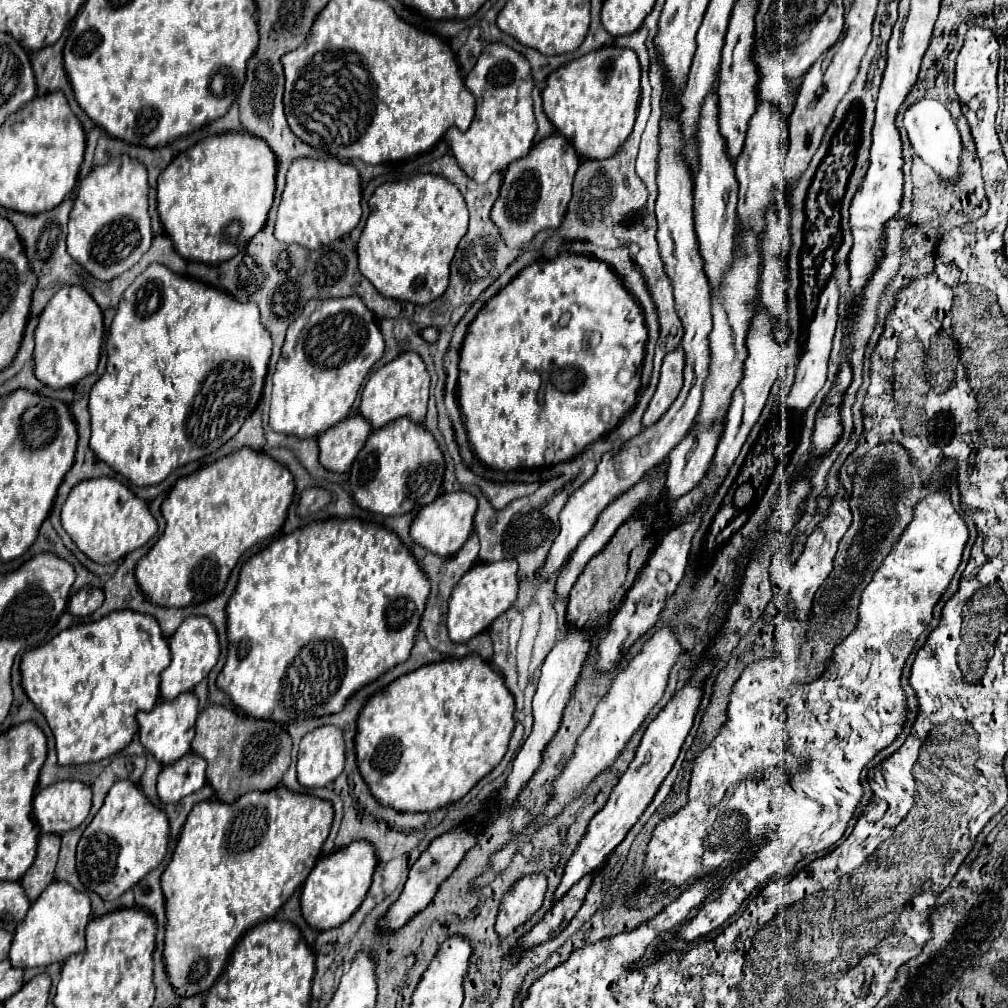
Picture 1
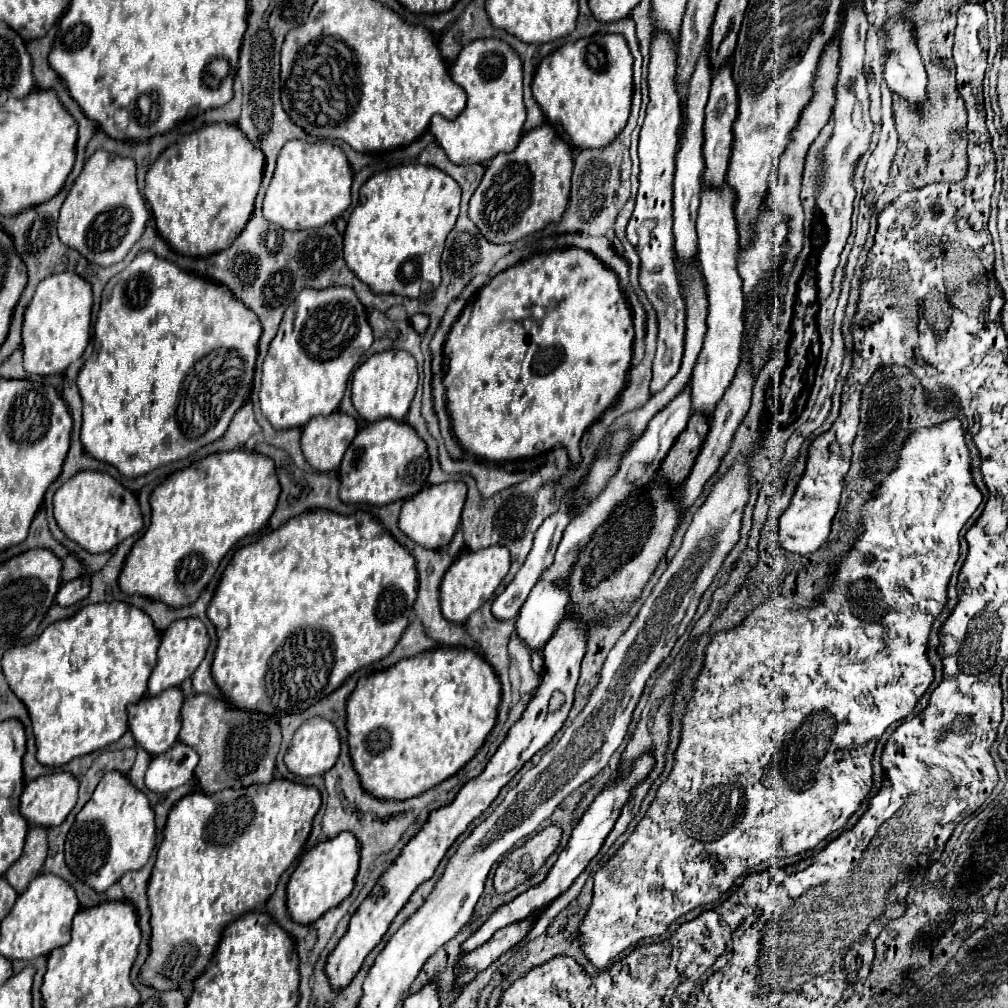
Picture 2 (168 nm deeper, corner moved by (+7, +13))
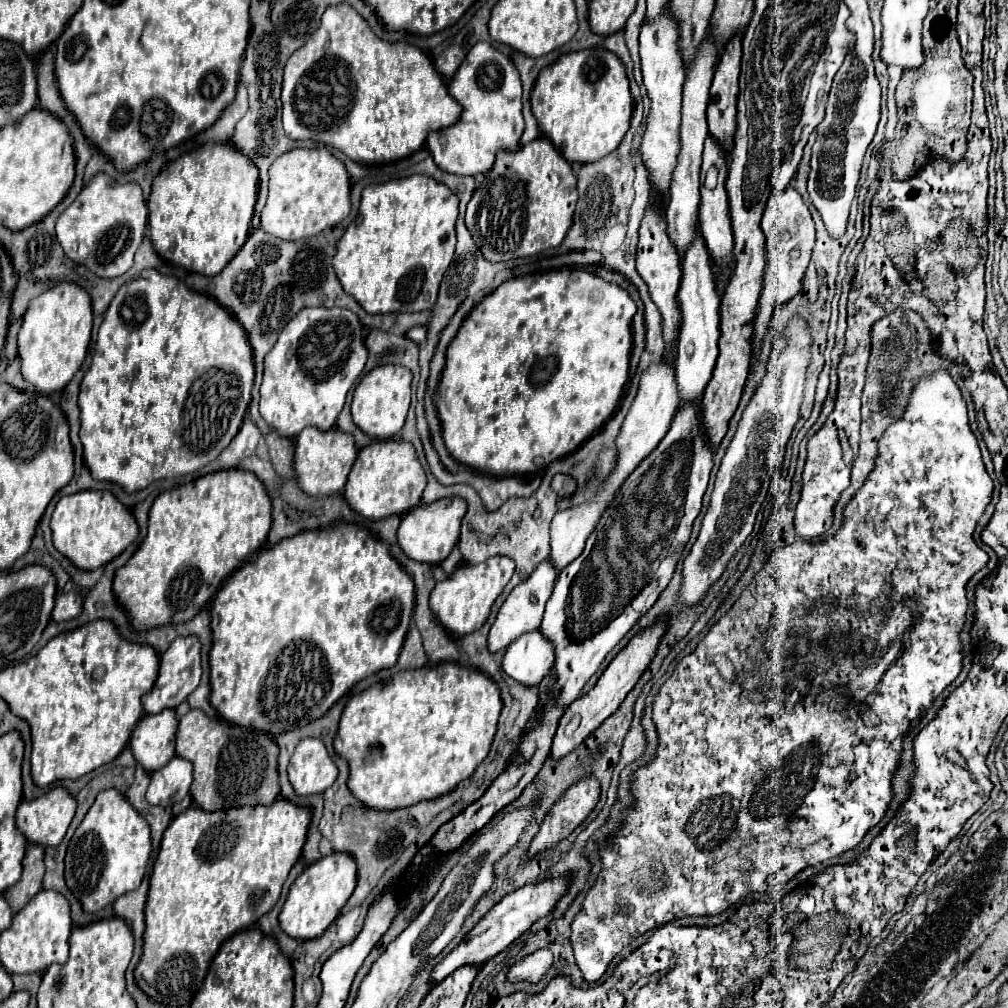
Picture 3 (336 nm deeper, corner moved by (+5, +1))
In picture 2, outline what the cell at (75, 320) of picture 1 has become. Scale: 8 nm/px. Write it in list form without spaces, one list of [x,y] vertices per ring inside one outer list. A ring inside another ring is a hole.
[[[64,272],[44,278],[32,302],[26,308],[22,324],[24,368],[28,374],[64,374],[66,368],[80,360],[90,342],[92,322],[92,286],[76,272]]]

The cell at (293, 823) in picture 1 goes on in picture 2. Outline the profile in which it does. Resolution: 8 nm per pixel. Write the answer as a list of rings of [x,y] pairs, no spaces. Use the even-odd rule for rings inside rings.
[[[276,778],[270,784],[252,784],[240,790],[222,790],[216,794],[190,792],[174,804],[168,814],[162,844],[156,852],[152,884],[148,884],[148,902],[152,912],[152,940],[148,964],[140,978],[156,990],[170,990],[182,982],[194,982],[208,966],[220,942],[222,930],[238,916],[258,910],[274,894],[280,876],[300,856],[316,812],[320,810],[320,792],[312,786]]]

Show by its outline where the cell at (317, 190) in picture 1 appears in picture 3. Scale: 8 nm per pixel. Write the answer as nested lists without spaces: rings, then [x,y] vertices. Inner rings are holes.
[[[294,148],[270,166],[270,194],[260,216],[266,234],[300,240],[334,228],[350,214],[350,176],[344,164],[326,148]]]

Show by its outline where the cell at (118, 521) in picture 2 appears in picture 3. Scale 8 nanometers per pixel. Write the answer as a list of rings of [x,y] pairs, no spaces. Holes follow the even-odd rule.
[[[108,490],[78,492],[60,498],[52,512],[50,528],[54,548],[58,548],[58,552],[62,552],[74,566],[82,570],[96,570],[104,566],[138,538],[136,518]]]

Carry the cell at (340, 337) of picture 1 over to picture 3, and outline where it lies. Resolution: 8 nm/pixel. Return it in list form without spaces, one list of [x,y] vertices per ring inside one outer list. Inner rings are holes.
[[[304,308],[280,332],[276,346],[264,358],[260,414],[280,436],[296,438],[306,426],[330,430],[344,406],[346,394],[366,364],[362,324],[346,308]]]

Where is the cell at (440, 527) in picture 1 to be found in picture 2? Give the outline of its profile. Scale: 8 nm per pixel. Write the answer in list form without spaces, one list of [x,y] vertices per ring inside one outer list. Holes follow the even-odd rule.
[[[462,480],[428,486],[422,492],[418,492],[412,500],[406,500],[402,504],[400,530],[424,548],[444,548],[450,544],[454,532],[458,530],[464,502],[466,502],[466,484]]]

